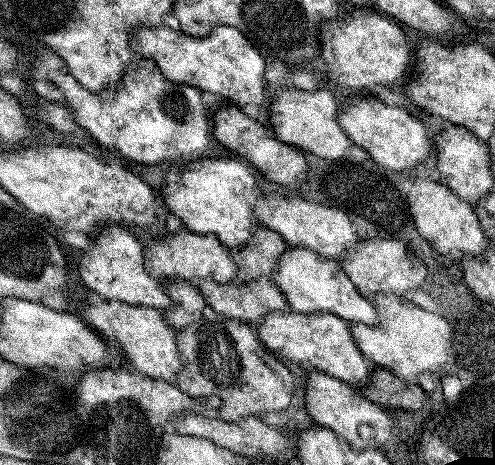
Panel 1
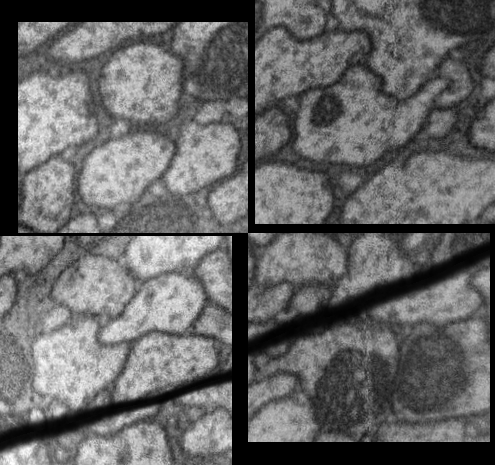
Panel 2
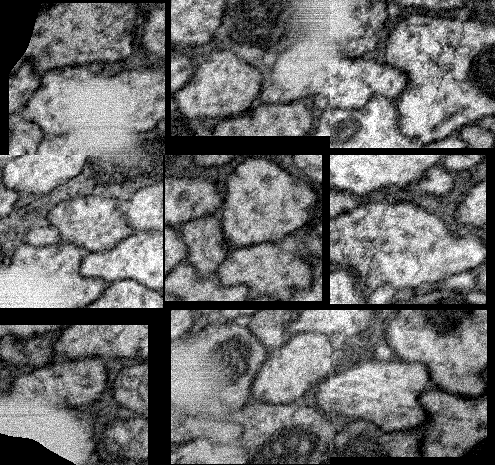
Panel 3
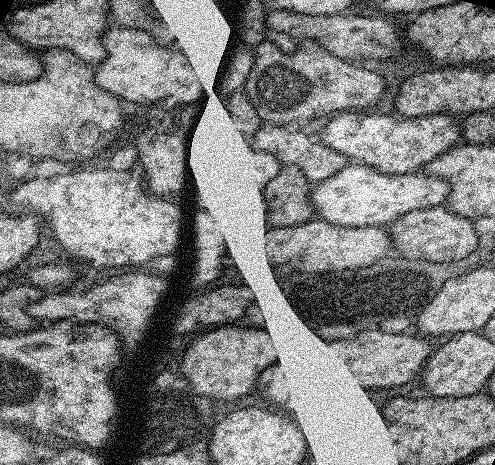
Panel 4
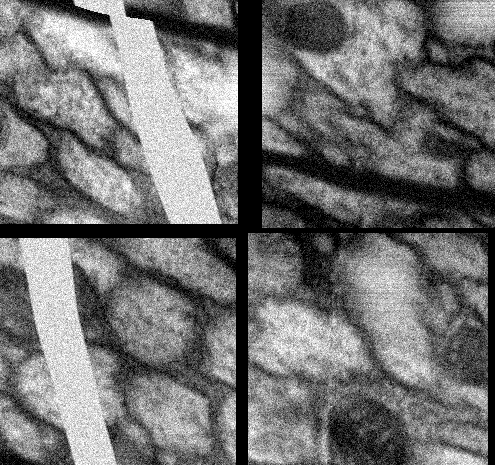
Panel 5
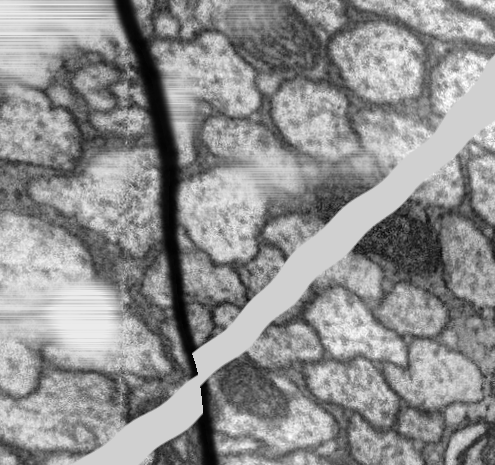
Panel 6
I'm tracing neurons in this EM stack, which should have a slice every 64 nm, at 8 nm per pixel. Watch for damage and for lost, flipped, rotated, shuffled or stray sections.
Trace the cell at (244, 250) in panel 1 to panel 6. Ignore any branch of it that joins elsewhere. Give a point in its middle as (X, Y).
(263, 278)

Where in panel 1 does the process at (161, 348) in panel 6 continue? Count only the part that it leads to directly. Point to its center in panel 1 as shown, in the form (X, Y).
(30, 335)

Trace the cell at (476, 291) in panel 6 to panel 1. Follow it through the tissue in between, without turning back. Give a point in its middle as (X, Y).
(445, 222)

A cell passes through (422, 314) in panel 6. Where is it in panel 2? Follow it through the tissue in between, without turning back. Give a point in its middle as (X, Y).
(95, 285)

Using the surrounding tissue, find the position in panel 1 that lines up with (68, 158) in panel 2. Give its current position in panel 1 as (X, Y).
(447, 129)

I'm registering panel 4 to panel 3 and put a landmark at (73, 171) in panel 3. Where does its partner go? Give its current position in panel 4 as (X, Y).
(441, 291)

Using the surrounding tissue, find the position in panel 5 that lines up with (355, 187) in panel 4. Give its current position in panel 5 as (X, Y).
(49, 34)

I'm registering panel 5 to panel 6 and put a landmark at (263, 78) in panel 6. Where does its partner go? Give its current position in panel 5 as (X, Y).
(13, 352)

